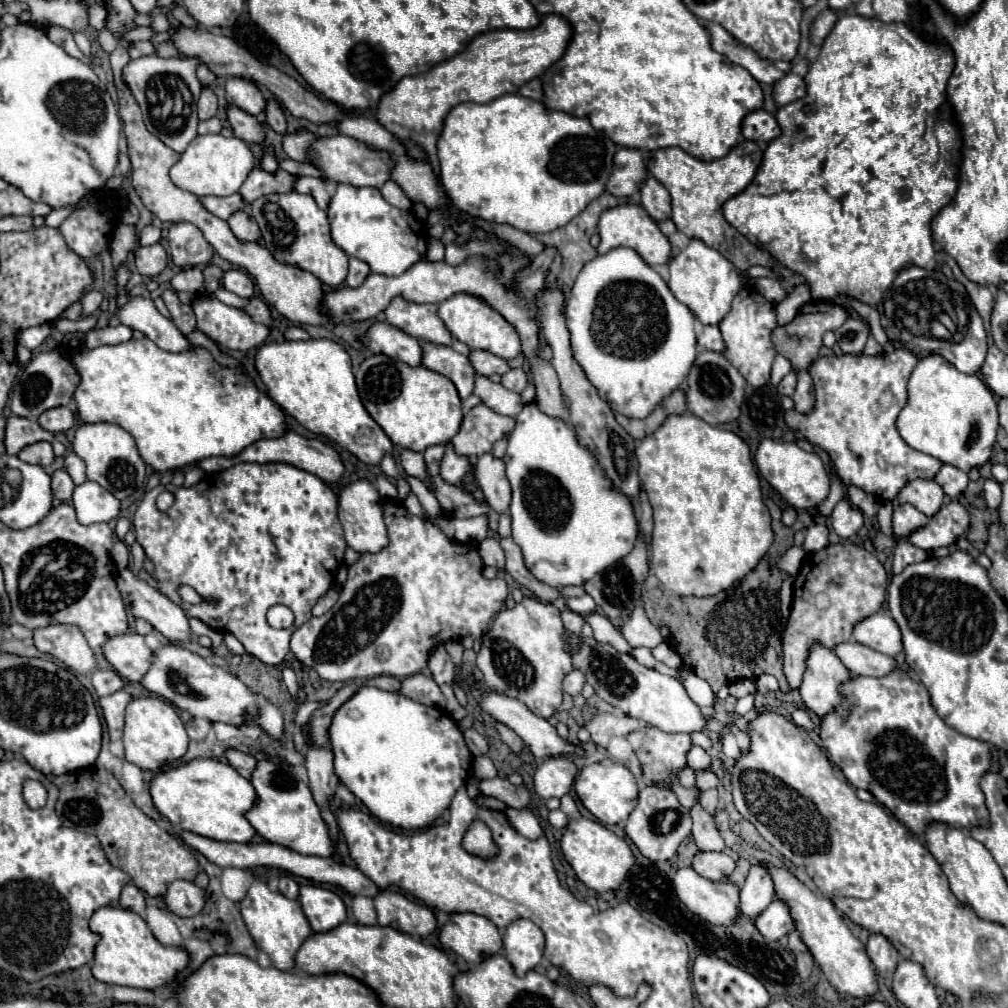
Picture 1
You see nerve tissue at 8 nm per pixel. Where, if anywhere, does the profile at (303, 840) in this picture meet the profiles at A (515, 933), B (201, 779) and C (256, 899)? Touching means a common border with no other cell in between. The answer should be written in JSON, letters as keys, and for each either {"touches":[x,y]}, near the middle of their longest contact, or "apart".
{"A":"apart","B":{"touches":[251,806]},"C":"apart"}

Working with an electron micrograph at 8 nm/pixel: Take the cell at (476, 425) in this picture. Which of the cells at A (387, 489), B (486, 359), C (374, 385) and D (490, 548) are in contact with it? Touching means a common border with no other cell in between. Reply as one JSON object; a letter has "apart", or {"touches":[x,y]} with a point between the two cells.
{"A":"apart","B":"apart","C":{"touches":[458,429]},"D":"apart"}

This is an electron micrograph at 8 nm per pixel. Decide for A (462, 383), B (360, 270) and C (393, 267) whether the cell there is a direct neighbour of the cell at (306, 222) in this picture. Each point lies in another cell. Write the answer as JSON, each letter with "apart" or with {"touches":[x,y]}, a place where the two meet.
{"A":"apart","B":{"touches":[347,269]},"C":{"touches":[332,237]}}

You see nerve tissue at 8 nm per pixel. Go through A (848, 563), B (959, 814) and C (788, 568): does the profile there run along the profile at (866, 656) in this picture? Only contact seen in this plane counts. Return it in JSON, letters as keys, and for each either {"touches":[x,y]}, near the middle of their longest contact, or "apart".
{"A":{"touches":[841,642]},"B":{"touches":[872,675]},"C":"apart"}

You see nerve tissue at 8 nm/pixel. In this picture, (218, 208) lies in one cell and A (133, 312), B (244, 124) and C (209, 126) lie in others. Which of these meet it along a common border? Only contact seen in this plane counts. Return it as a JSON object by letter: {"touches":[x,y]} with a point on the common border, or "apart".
{"A":"apart","B":"apart","C":"apart"}

